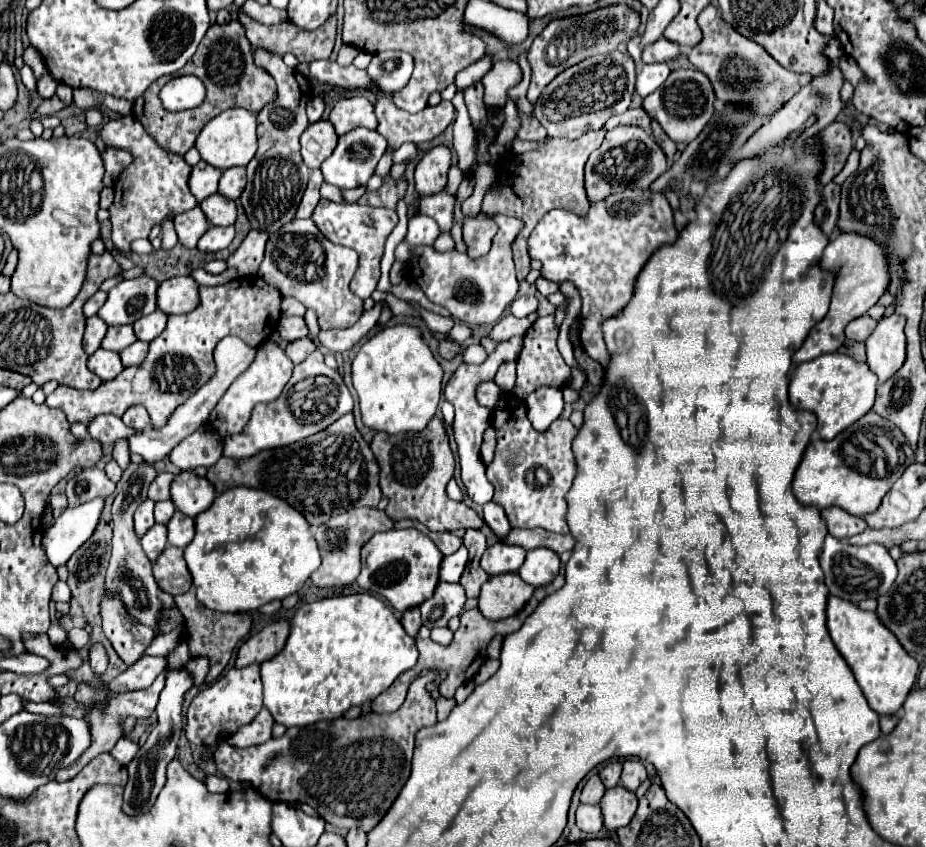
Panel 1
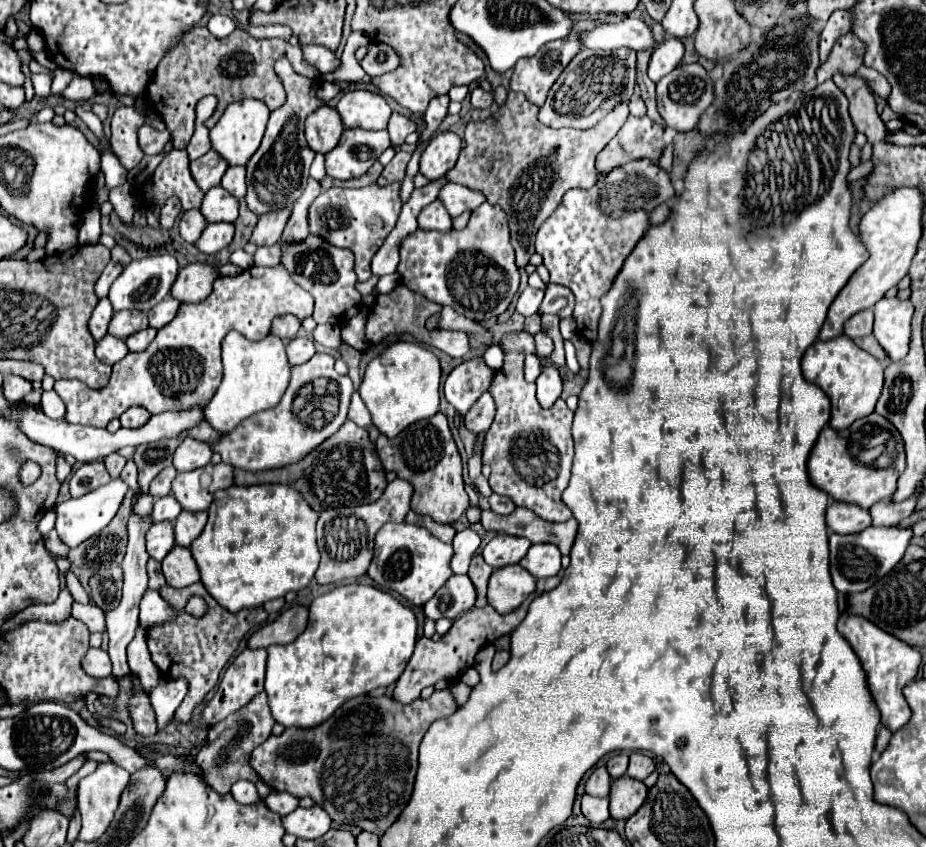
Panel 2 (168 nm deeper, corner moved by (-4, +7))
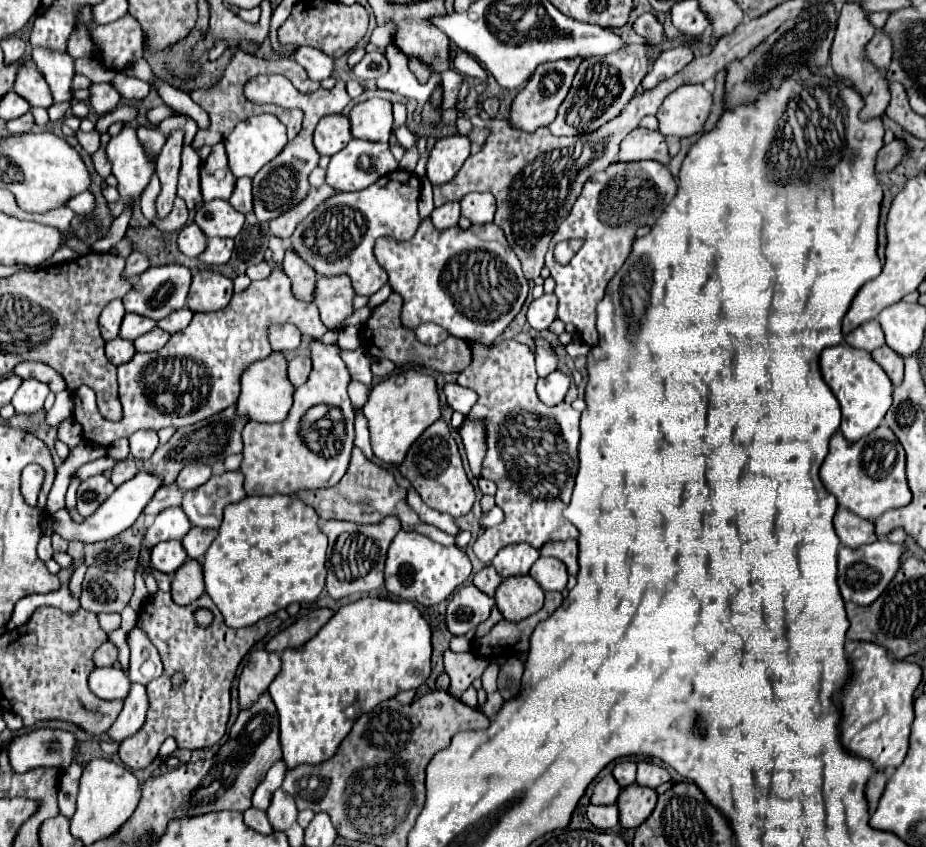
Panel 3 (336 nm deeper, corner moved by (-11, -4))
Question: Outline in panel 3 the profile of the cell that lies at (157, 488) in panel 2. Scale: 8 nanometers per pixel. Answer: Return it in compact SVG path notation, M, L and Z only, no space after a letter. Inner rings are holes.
M170 484L170 486L162 486L156 494L154 494L154 500L150 500L150 504L146 506L146 516L156 516L158 512L170 508L170 506L180 506L182 502L182 496L184 492L176 486L176 484Z

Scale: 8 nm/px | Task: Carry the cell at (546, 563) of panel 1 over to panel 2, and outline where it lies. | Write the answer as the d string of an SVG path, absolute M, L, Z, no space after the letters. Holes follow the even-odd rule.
M531 545L521 563L533 577L551 577L561 571L561 553L555 545Z

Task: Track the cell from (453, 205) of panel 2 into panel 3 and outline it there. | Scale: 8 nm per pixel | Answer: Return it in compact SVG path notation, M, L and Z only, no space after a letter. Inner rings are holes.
M468 194L462 198L462 214L472 222L472 224L486 224L494 220L496 212L496 200L492 194Z

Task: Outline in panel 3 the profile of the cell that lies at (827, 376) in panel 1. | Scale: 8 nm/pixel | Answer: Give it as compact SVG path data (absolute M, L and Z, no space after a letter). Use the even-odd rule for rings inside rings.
M838 344L822 352L820 368L826 384L832 388L834 396L842 406L840 430L844 438L850 442L856 442L862 436L868 436L870 432L874 432L892 404L892 382L882 370L882 366L872 360L870 352L852 348L848 344Z

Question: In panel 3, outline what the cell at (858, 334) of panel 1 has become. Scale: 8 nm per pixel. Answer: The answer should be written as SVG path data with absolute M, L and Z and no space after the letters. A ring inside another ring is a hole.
M868 320L866 324L860 324L856 330L852 330L846 336L846 342L850 346L860 348L860 350L866 350L866 352L872 352L872 350L880 348L882 344L886 344L884 332L882 332L878 320Z

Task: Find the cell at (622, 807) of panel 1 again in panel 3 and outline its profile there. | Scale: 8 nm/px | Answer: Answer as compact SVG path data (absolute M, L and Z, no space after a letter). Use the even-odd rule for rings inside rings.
M630 784L622 788L616 804L620 810L620 824L624 828L638 828L656 806L656 790L640 784Z

